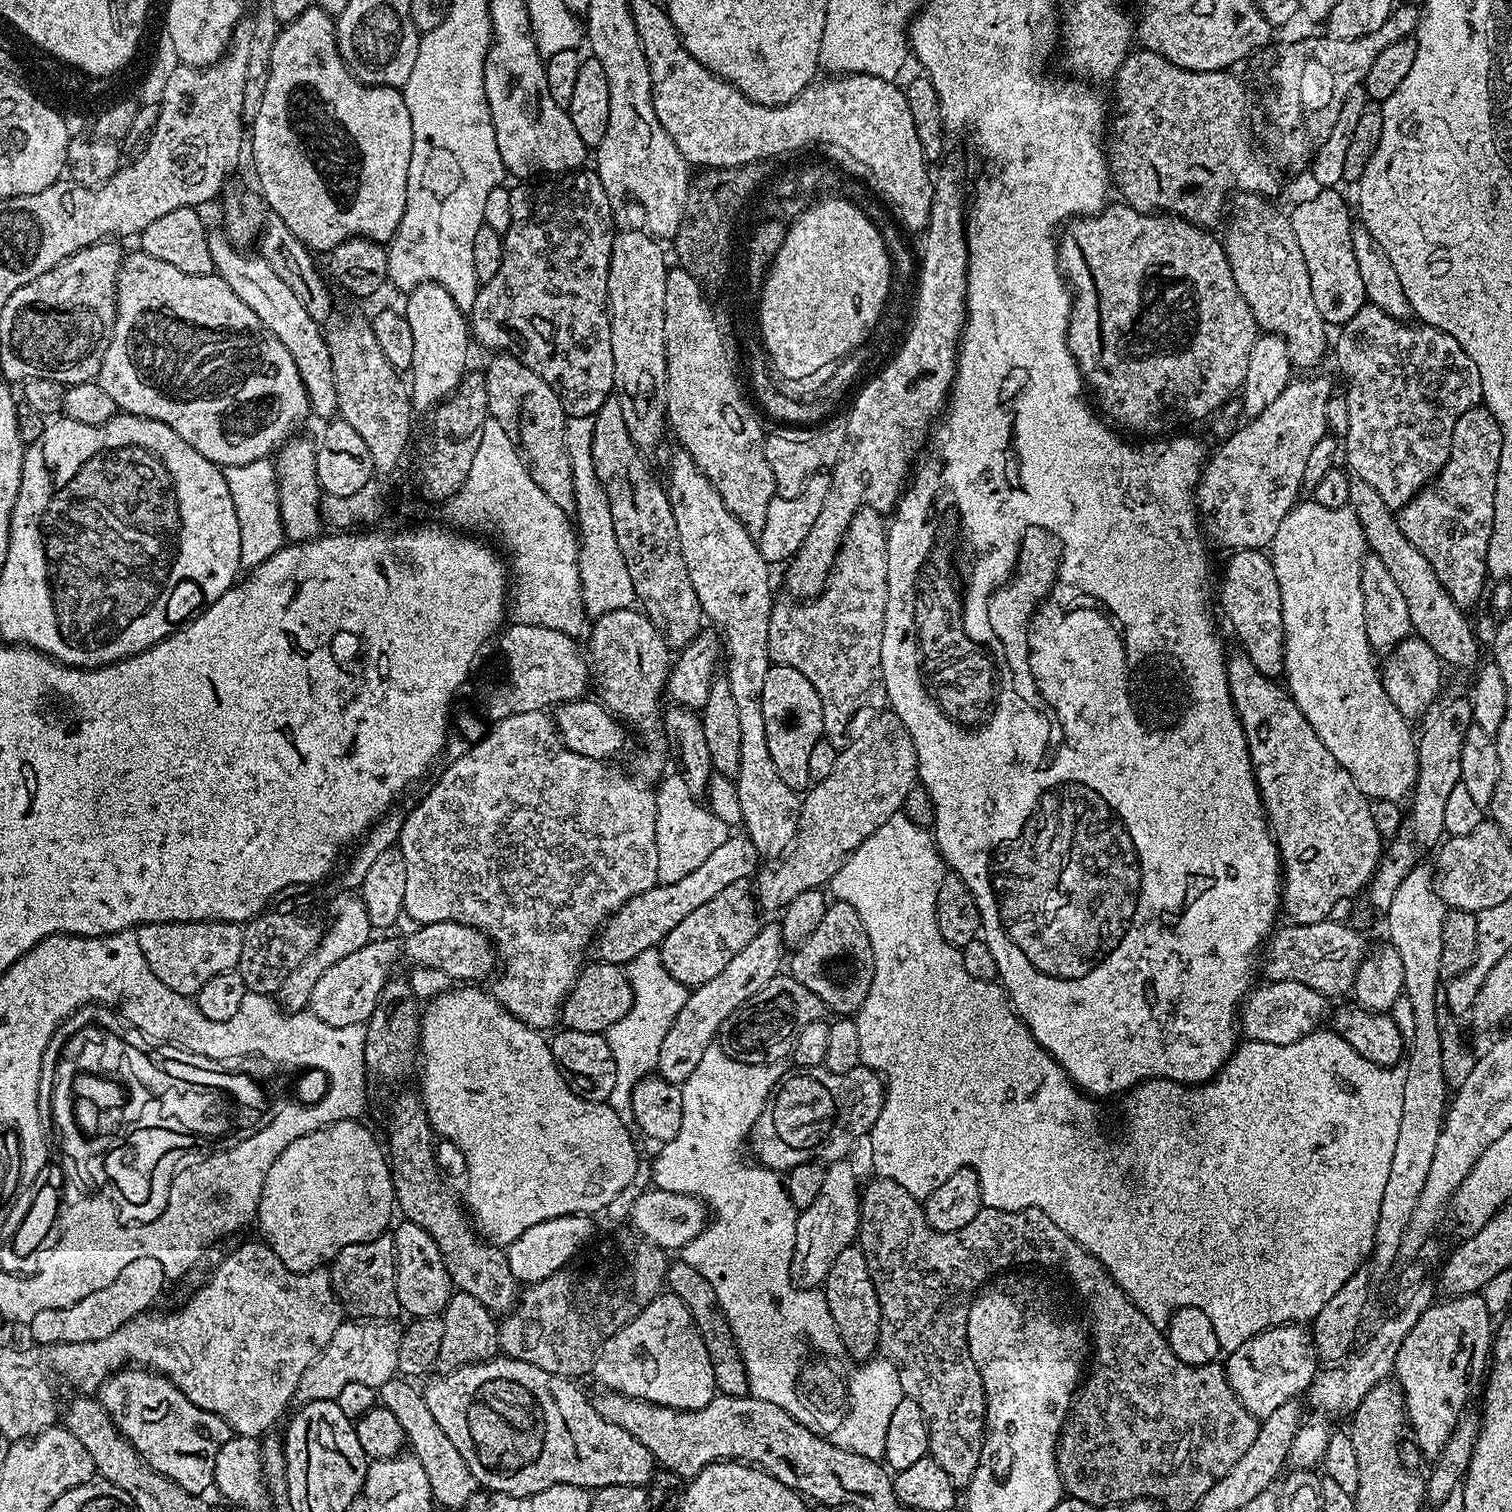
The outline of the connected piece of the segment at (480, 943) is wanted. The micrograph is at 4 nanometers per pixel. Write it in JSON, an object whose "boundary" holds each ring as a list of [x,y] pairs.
{"boundary":[[[434,922],[433,924],[421,924],[404,940],[404,952],[413,961],[413,965],[419,967],[430,967],[442,970],[448,975],[452,982],[484,982],[492,972],[492,952],[494,945],[488,939],[485,932],[479,932],[473,924],[463,924],[462,922]]]}

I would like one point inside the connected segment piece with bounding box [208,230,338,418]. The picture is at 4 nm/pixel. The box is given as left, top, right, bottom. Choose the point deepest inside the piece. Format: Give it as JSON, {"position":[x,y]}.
{"position":[251,277]}

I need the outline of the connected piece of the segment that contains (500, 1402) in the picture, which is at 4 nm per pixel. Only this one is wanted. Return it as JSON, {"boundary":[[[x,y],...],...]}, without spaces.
{"boundary":[[[503,1354],[497,1355],[495,1360],[467,1364],[440,1375],[444,1376],[423,1389],[426,1406],[430,1406],[430,1414],[434,1414],[438,1426],[442,1426],[466,1466],[470,1466],[470,1474],[474,1474],[481,1489],[507,1496],[533,1496],[555,1484],[589,1490],[606,1486],[644,1488],[652,1483],[652,1475],[658,1471],[650,1450],[646,1450],[634,1434],[626,1434],[622,1426],[606,1422],[606,1418],[594,1410],[589,1393],[584,1393],[575,1379],[550,1374],[530,1362],[511,1360]]]}

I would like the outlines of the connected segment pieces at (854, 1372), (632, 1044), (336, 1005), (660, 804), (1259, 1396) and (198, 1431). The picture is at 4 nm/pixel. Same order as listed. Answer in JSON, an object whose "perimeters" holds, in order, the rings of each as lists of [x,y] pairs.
{"perimeters":[[[[838,1326],[832,1328],[832,1348],[808,1348],[800,1360],[796,1360],[796,1376],[792,1376],[792,1396],[796,1396],[796,1408],[787,1408],[790,1414],[806,1430],[829,1440],[842,1450],[850,1450],[877,1462],[883,1461],[886,1450],[886,1430],[890,1426],[890,1418],[898,1402],[906,1397],[902,1390],[902,1382],[898,1382],[898,1370],[888,1360],[869,1358],[857,1362],[848,1355],[846,1346],[838,1334]]],[[[656,948],[638,954],[638,958],[626,965],[626,971],[632,987],[632,1005],[626,1015],[618,1018],[618,1022],[608,1028],[608,1045],[610,1048],[659,1050],[662,1047],[662,1038],[666,1038],[666,1030],[670,1030],[670,1022],[678,1018],[678,1010],[682,1010],[690,989],[687,984],[678,982],[668,973]]],[[[373,938],[366,946],[354,950],[354,954],[346,954],[334,966],[330,966],[312,983],[307,1011],[314,1013],[322,1022],[330,1026],[367,1025],[370,1014],[374,1014],[374,1006],[378,1006],[378,998],[382,994],[382,986],[393,975],[392,967],[400,956],[400,944],[396,940],[379,940]]],[[[672,770],[670,774],[661,782],[655,785],[656,793],[656,845],[658,846],[658,874],[657,881],[661,884],[673,884],[678,882],[678,878],[686,878],[690,870],[698,870],[714,850],[730,835],[730,828],[720,821],[708,806],[705,806],[694,794],[690,794],[690,786],[680,777],[679,772]]],[[[1293,1322],[1259,1332],[1227,1353],[1224,1372],[1228,1375],[1230,1390],[1234,1390],[1238,1402],[1242,1402],[1252,1416],[1263,1418],[1274,1414],[1282,1402],[1290,1402],[1307,1393],[1318,1373],[1318,1357],[1309,1329]]],[[[139,1366],[122,1368],[107,1376],[99,1386],[98,1399],[112,1419],[113,1426],[131,1442],[137,1454],[158,1474],[178,1482],[178,1486],[182,1486],[182,1490],[192,1496],[203,1497],[204,1491],[213,1487],[218,1450],[234,1435],[231,1426],[222,1417],[194,1406],[194,1402],[190,1402],[190,1398],[186,1398],[186,1394],[182,1394],[167,1376]]]]}

